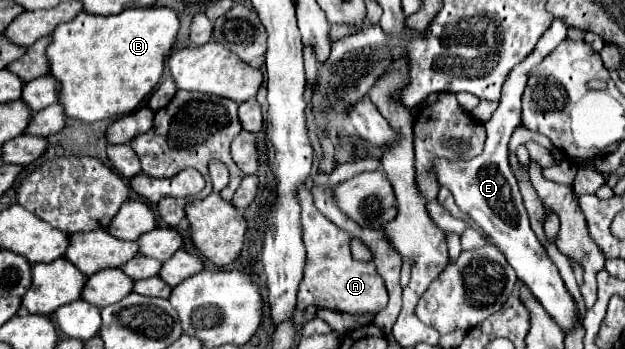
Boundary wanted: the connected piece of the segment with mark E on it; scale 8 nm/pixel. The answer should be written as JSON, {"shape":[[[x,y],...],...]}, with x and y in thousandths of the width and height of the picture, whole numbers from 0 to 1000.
{"shape":[[[886,54],[883,77],[864,106],[854,152],[845,158],[832,186],[826,186],[819,198],[816,221],[810,226],[810,238],[803,249],[803,278],[800,278],[797,312],[790,318],[787,341],[774,358],[781,375],[774,438],[765,444],[762,456],[752,456],[752,461],[717,461],[717,456],[701,450],[694,461],[694,501],[704,524],[704,536],[720,542],[730,587],[768,645],[768,656],[787,685],[787,696],[797,713],[803,713],[803,725],[810,725],[810,742],[819,759],[819,771],[826,777],[829,799],[842,822],[848,822],[848,834],[867,868],[867,880],[877,891],[877,903],[886,908],[886,920],[899,937],[902,954],[912,954],[928,931],[928,897],[925,897],[922,862],[909,840],[909,828],[902,822],[902,805],[899,805],[890,759],[877,742],[874,713],[858,685],[854,662],[848,656],[845,610],[838,599],[835,559],[829,547],[829,519],[826,519],[826,507],[816,484],[816,467],[813,467],[813,404],[816,404],[822,370],[832,358],[832,278],[842,249],[842,221],[845,221],[848,198],[854,186],[861,186],[883,146],[883,135],[890,123],[896,123],[896,112],[906,106],[906,95],[909,95],[909,77],[896,54]]]}

